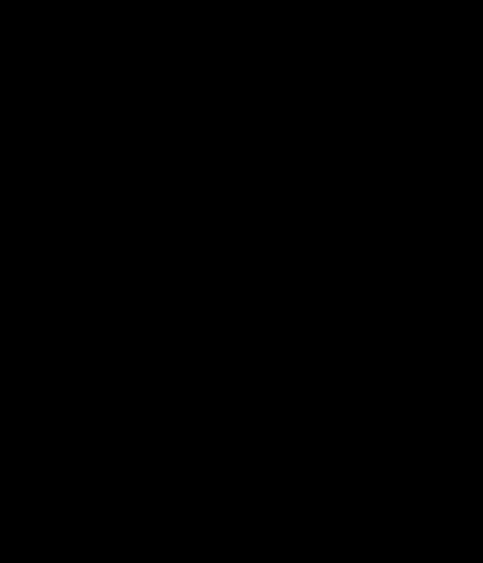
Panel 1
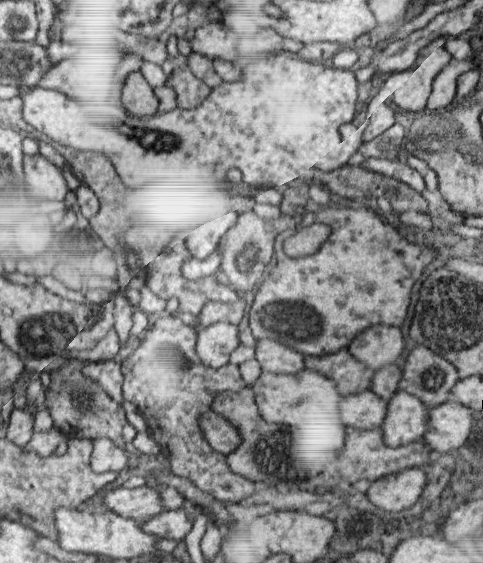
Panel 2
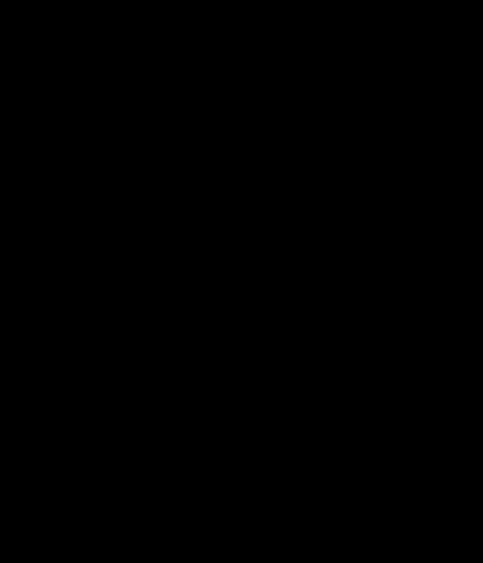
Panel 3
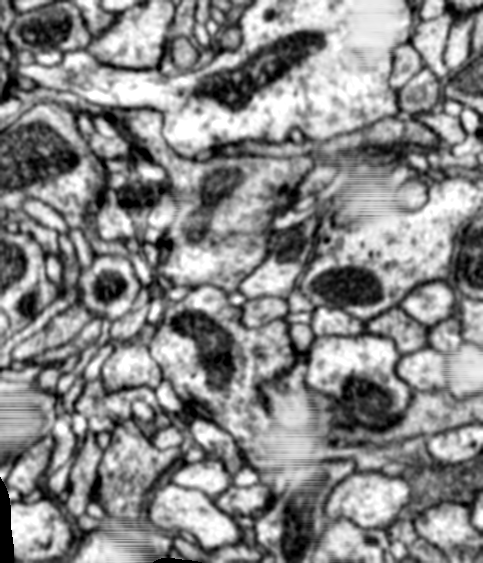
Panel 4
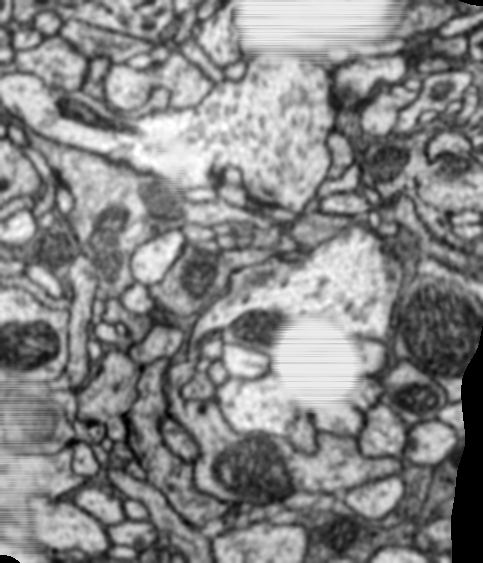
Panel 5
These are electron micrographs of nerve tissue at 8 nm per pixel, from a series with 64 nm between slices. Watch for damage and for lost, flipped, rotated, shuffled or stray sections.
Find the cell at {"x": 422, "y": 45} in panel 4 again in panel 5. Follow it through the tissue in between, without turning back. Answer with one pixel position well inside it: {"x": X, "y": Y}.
{"x": 378, "y": 119}

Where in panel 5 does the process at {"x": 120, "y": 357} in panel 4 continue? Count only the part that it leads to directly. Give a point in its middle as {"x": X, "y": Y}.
{"x": 67, "y": 400}

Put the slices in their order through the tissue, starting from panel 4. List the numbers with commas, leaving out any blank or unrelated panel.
4, 2, 5

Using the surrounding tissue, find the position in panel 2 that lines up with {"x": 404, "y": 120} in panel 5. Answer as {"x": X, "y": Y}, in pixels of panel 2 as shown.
{"x": 446, "y": 87}

